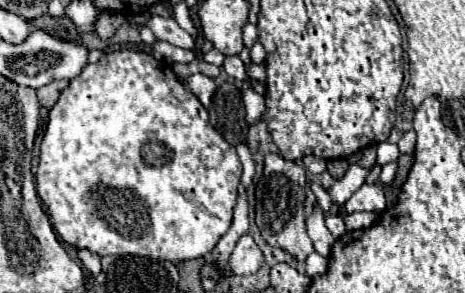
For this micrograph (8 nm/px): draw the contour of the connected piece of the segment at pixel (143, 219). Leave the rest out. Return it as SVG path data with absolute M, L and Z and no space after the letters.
M115 50L105 54L99 62L87 64L81 76L73 78L69 86L61 92L55 106L49 110L49 124L43 134L39 168L37 168L37 194L49 214L53 230L61 236L63 242L71 246L85 248L89 252L97 252L99 256L147 256L157 260L169 260L173 264L191 258L203 258L209 254L219 238L229 230L233 208L237 200L237 186L241 178L241 162L237 158L235 148L229 148L225 138L209 126L209 114L199 98L185 90L181 80L175 76L171 66L161 60L155 60L151 54L135 52L135 50Z

